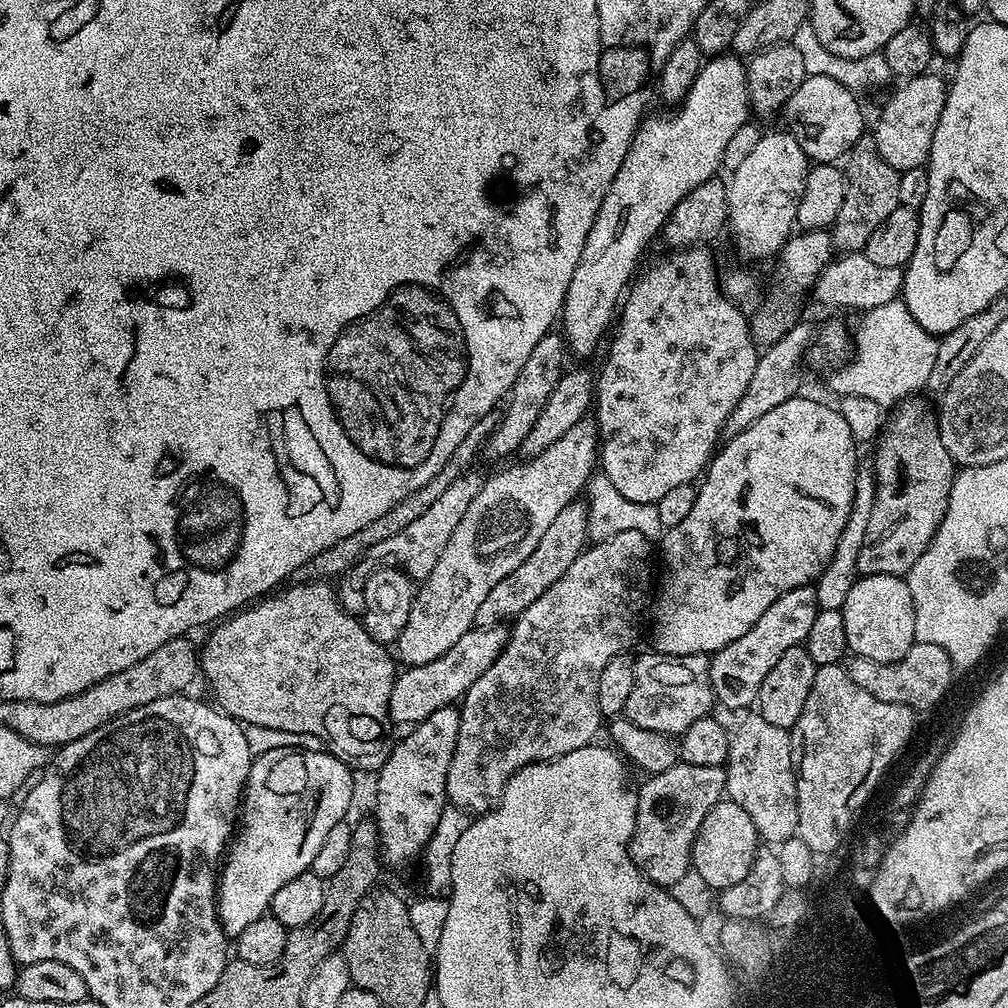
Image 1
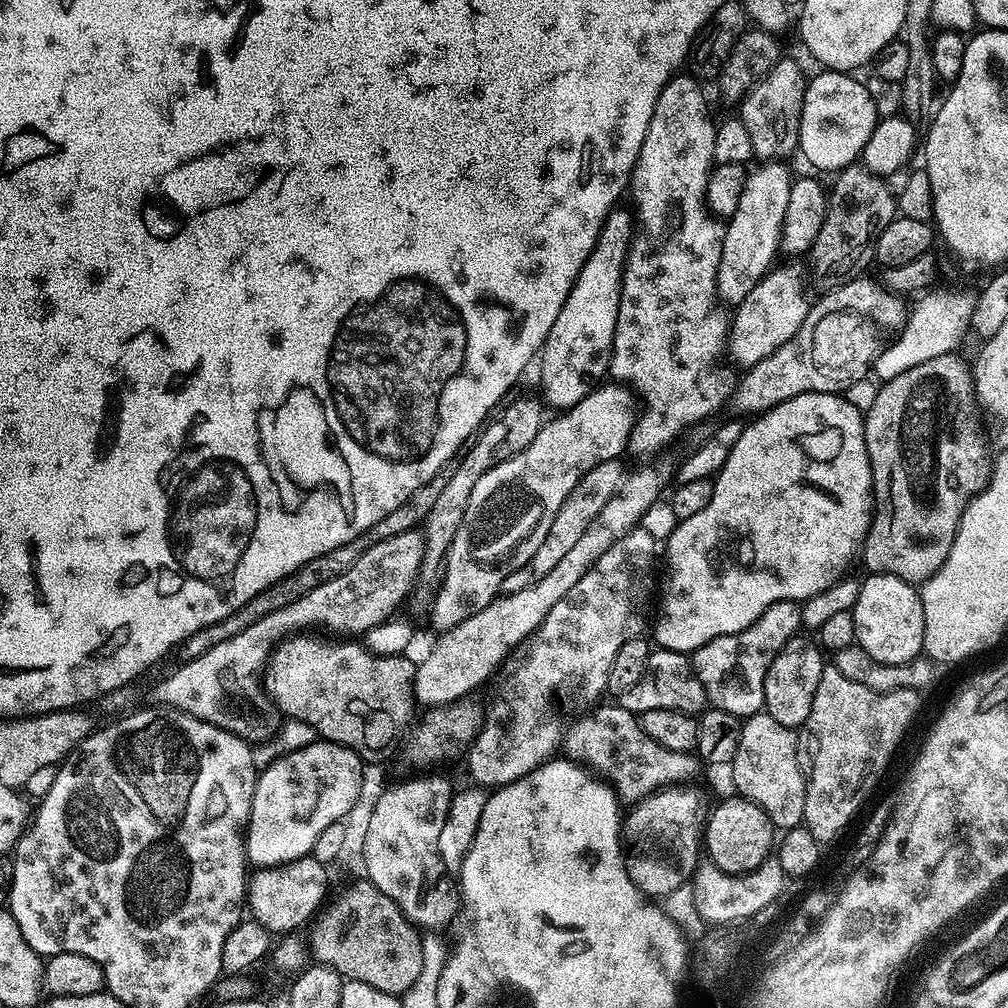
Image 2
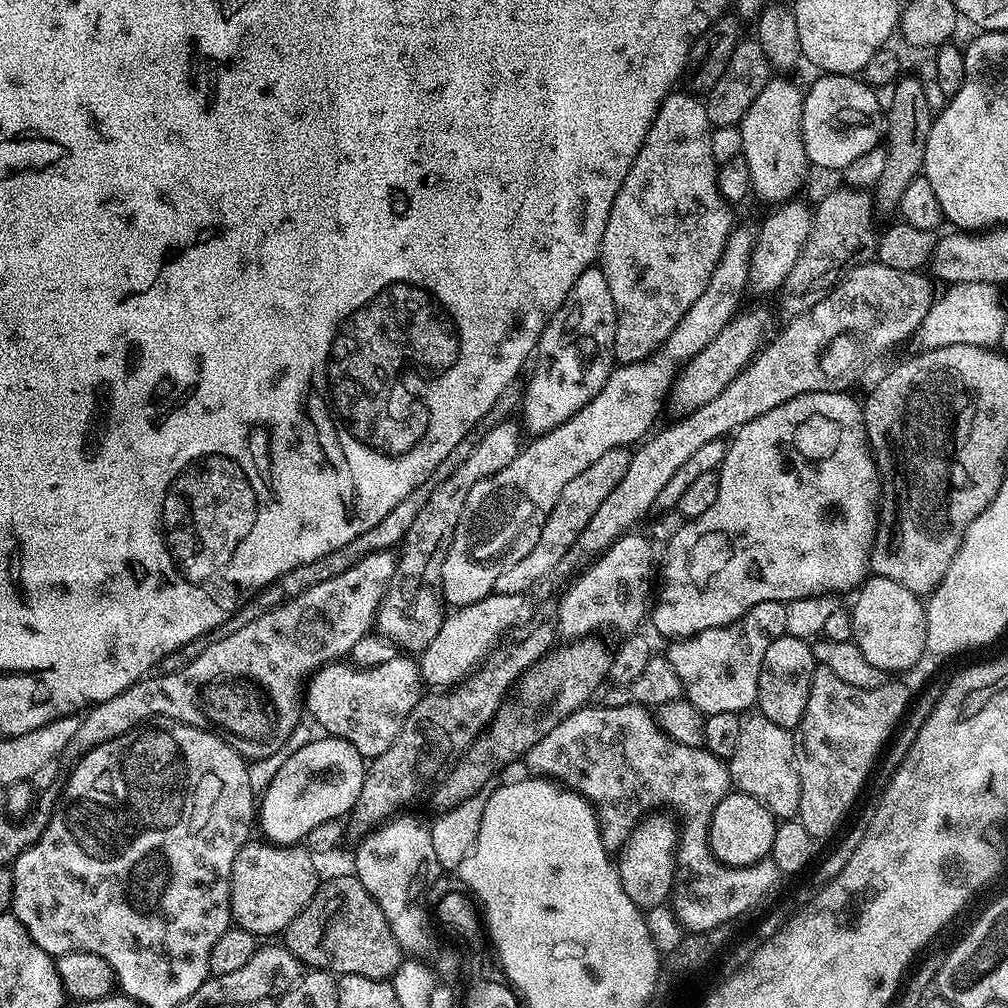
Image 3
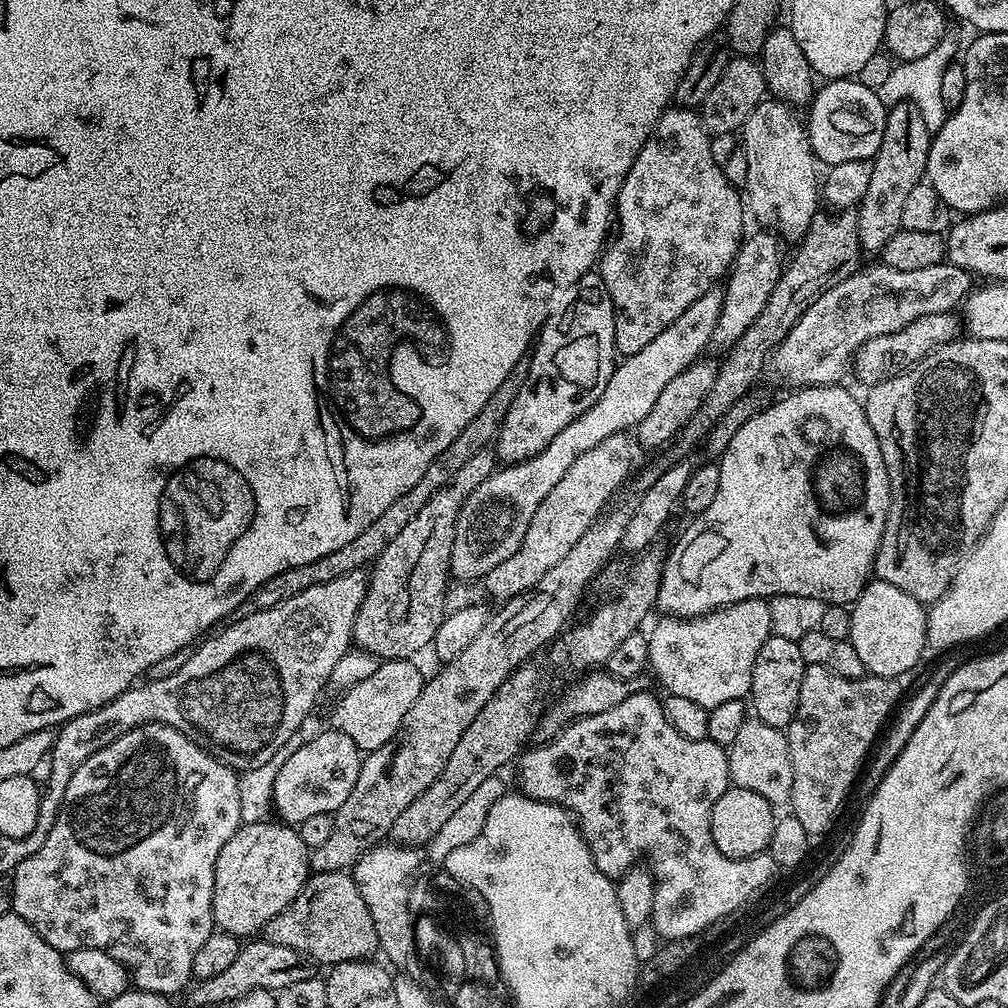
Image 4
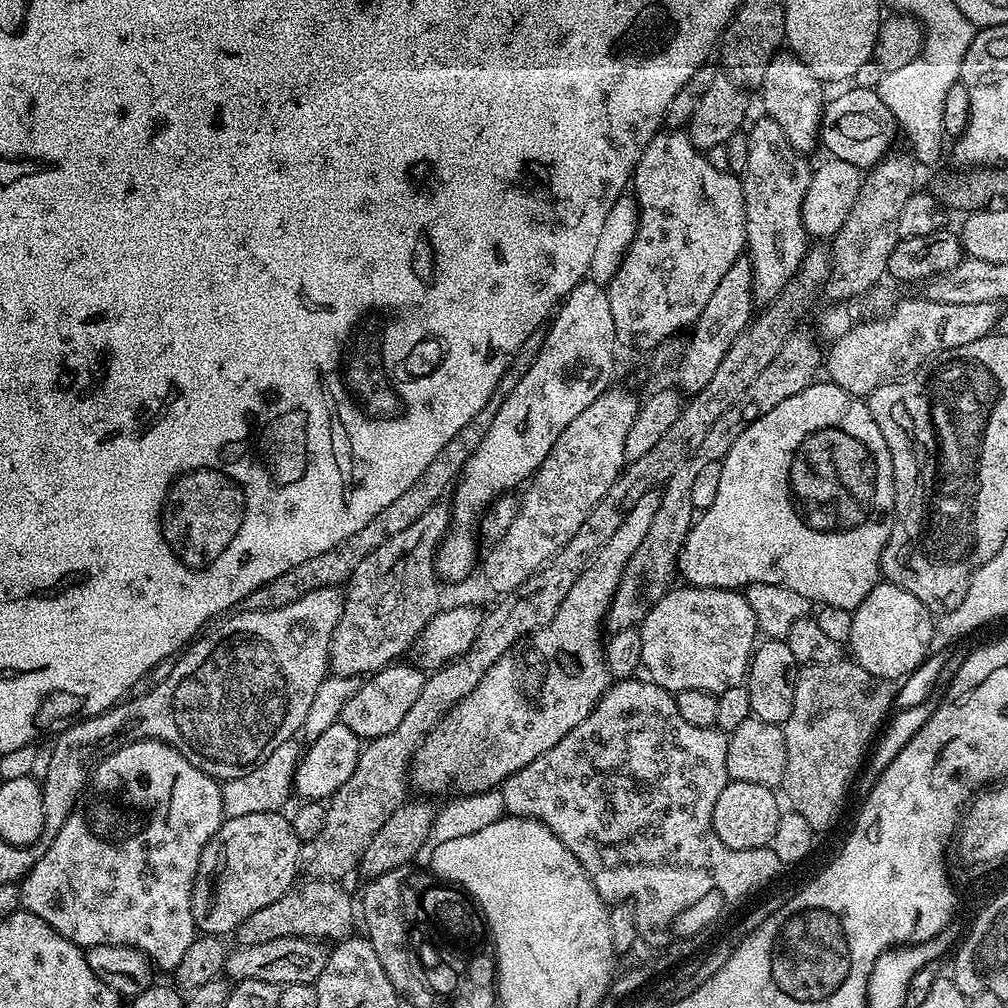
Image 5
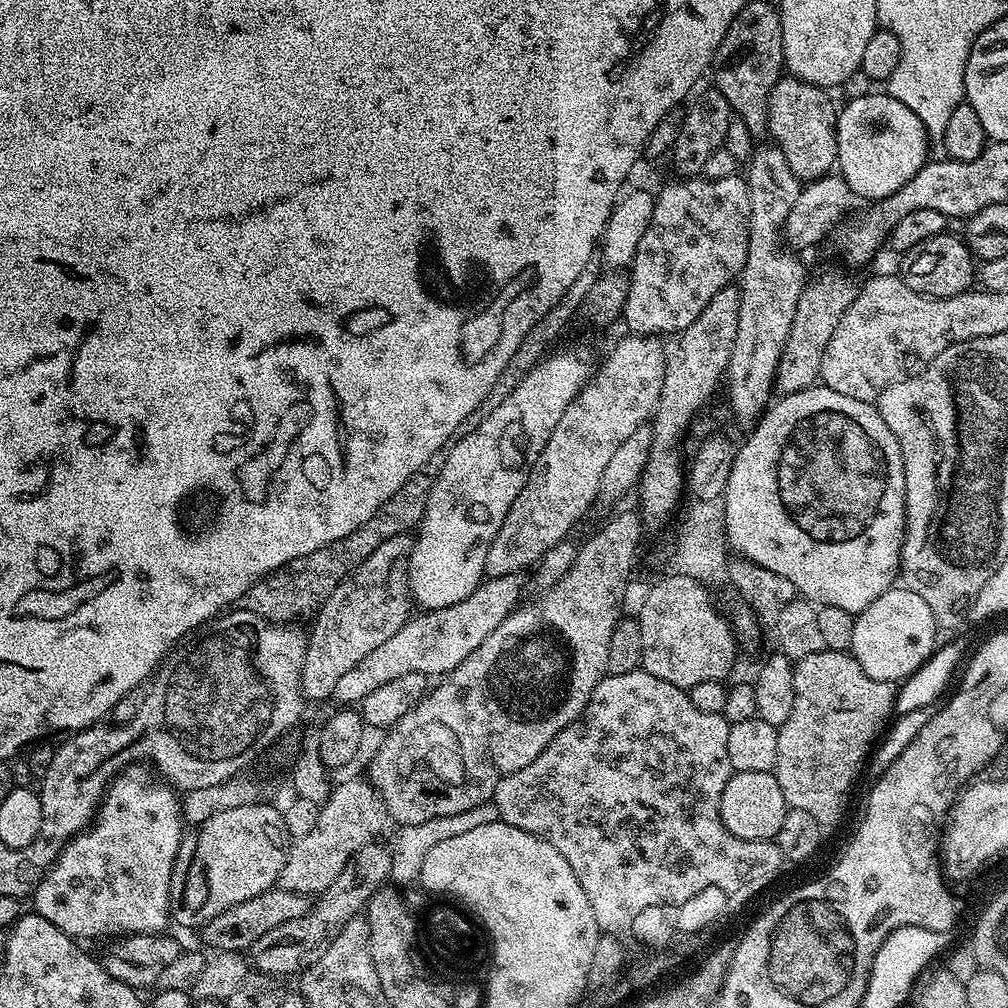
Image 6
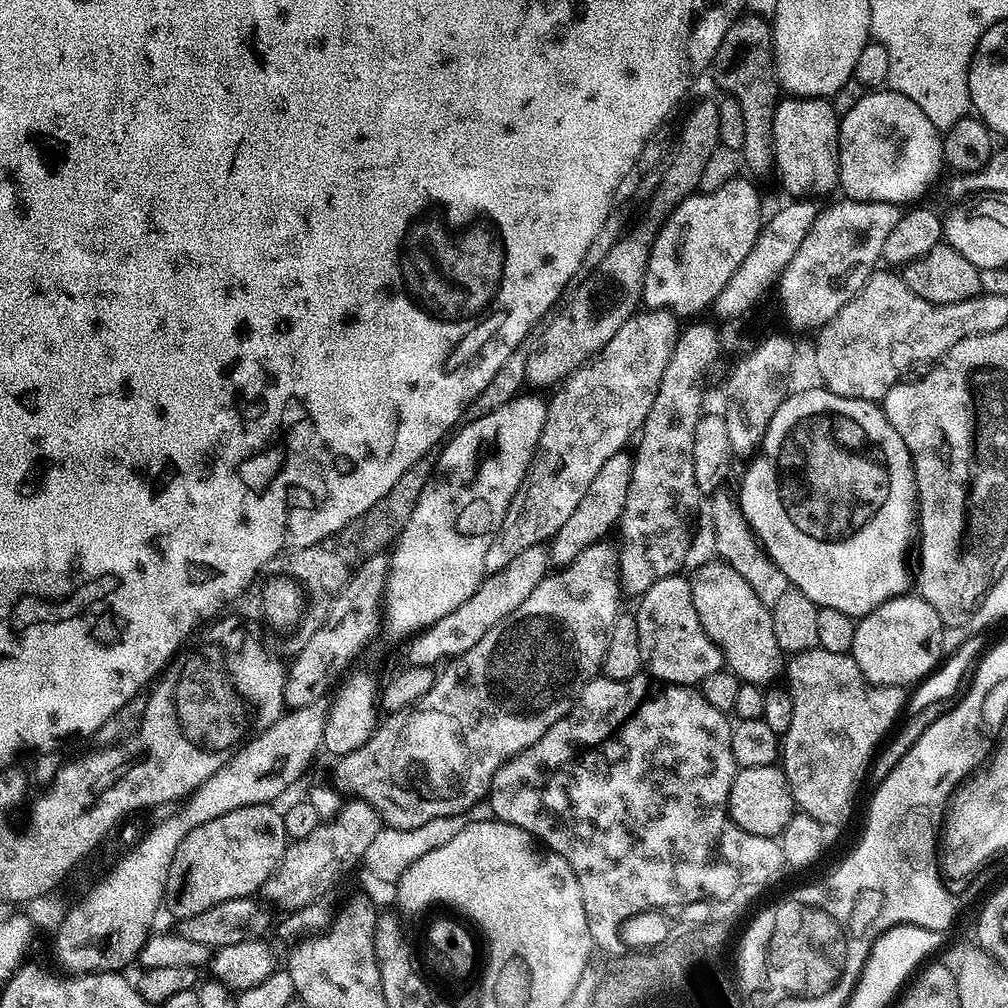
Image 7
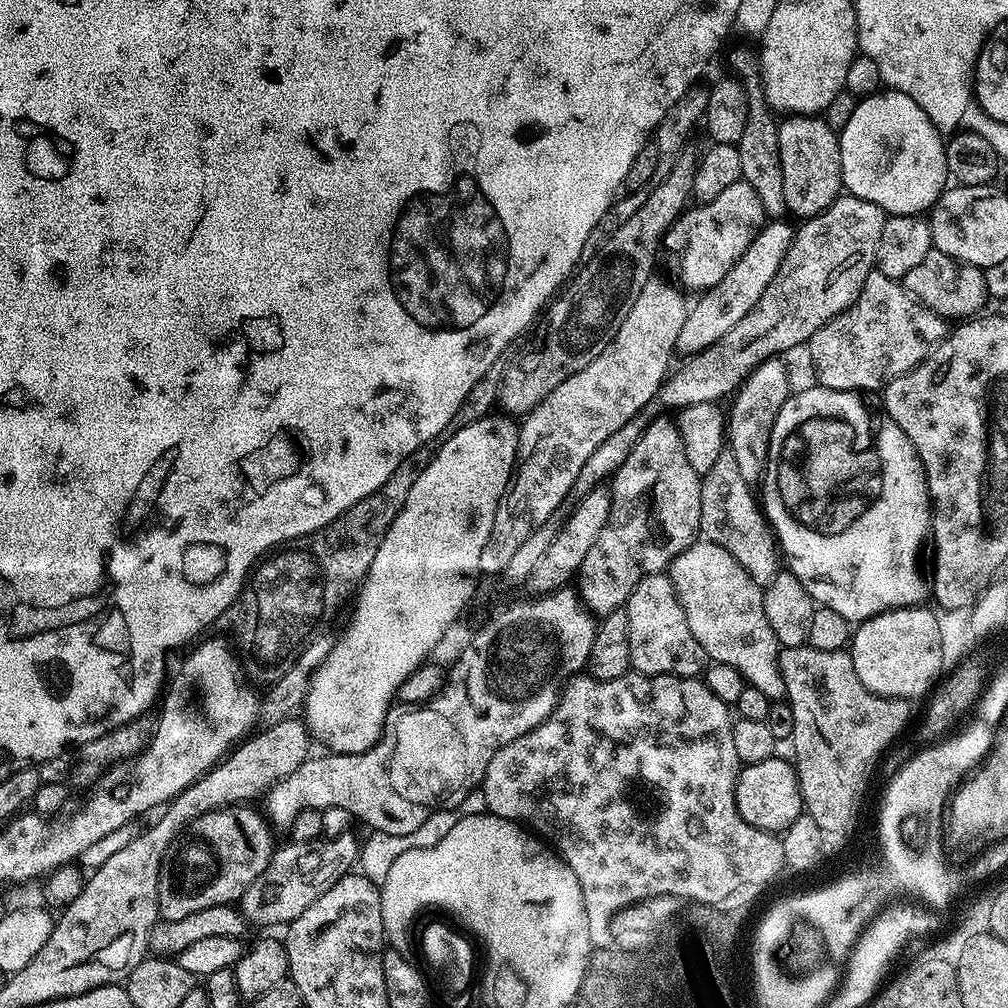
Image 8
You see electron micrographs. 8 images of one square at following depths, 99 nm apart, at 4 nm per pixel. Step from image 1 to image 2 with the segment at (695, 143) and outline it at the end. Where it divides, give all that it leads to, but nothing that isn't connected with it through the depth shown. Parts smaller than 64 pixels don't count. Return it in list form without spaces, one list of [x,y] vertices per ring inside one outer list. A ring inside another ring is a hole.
[[[623,206],[613,208],[604,219],[594,250],[582,266],[562,310],[558,310],[558,318],[554,318],[550,334],[544,339],[544,346],[538,353],[540,384],[544,387],[542,396],[556,410],[572,408],[592,391],[597,382],[605,379],[612,360],[620,287],[624,284],[624,263],[632,246],[633,235],[633,213],[631,216]]]

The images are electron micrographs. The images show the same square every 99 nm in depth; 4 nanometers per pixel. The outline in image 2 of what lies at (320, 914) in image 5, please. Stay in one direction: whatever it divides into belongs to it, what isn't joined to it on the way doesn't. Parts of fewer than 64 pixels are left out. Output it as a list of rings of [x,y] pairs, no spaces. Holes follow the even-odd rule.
[[[360,878],[353,888],[330,904],[327,905],[328,910],[326,908],[319,917],[321,920],[312,932],[312,940],[310,936],[311,955],[327,968],[333,968],[344,980],[366,982],[366,986],[374,986],[374,990],[403,997],[404,992],[414,986],[418,974],[422,974],[422,940],[417,925],[407,920],[400,907],[366,878]]]

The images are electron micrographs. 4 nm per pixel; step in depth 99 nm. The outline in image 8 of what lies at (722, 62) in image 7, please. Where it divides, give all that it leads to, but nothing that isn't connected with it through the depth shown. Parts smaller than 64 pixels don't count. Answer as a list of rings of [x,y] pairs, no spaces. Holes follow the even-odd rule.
[[[736,52],[732,56],[732,68],[737,77],[743,80],[744,89],[748,92],[748,117],[746,127],[742,130],[742,138],[736,143],[738,158],[742,161],[742,177],[754,186],[758,198],[762,202],[765,217],[784,218],[789,215],[786,206],[786,194],[782,187],[782,158],[778,134],[780,124],[770,111],[764,98],[764,85],[760,78],[760,66],[755,55],[748,52]]]

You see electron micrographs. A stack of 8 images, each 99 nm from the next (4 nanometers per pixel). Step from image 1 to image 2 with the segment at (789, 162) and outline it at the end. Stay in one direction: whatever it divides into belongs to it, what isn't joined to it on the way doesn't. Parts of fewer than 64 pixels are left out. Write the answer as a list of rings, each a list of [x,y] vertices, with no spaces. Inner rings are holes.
[[[764,162],[761,168],[751,169],[746,178],[746,184],[742,190],[742,198],[738,198],[738,210],[727,217],[724,229],[724,241],[722,242],[722,258],[718,262],[718,278],[716,279],[716,291],[719,299],[725,305],[735,306],[758,286],[758,282],[773,267],[776,252],[781,251],[780,235],[782,226],[786,218],[786,206],[790,206],[790,190],[794,179],[793,173],[788,173],[787,163],[784,162]]]

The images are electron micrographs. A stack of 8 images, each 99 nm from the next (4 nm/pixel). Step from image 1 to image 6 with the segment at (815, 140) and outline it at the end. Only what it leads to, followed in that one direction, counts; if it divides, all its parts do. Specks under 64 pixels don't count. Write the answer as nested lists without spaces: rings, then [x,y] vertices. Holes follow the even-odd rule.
[[[871,92],[862,98],[847,101],[839,111],[836,121],[836,154],[840,175],[850,186],[852,194],[875,202],[896,193],[927,163],[930,137],[921,119],[908,106],[887,92]]]

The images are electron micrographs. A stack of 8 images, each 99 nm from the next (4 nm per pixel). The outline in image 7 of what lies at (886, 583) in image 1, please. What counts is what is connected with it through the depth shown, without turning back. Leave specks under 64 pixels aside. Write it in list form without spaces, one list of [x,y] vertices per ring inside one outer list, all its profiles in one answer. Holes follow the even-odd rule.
[[[919,594],[895,596],[893,600],[879,604],[868,615],[859,617],[850,655],[870,684],[899,688],[916,686],[940,664],[940,642],[944,631],[946,625],[938,618],[938,610]]]

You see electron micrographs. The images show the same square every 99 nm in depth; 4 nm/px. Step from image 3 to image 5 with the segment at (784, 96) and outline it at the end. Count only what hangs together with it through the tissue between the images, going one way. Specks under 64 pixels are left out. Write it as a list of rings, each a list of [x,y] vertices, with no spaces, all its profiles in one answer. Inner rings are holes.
[[[767,118],[753,119],[747,129],[748,153],[746,170],[742,174],[744,186],[744,205],[746,206],[746,248],[752,261],[752,298],[753,301],[767,306],[772,299],[796,277],[796,271],[802,266],[804,255],[810,247],[808,231],[802,222],[802,206],[806,192],[812,181],[813,165],[808,165],[809,157],[790,146],[790,138],[782,134],[782,126]]]

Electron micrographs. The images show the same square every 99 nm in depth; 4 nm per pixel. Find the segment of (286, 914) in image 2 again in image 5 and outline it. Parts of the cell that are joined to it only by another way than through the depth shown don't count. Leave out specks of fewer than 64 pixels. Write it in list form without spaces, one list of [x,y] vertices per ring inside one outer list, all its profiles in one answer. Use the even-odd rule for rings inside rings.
[[[283,811],[272,813],[244,814],[241,817],[229,816],[224,823],[220,825],[220,829],[212,835],[212,840],[206,847],[200,859],[200,867],[202,871],[197,875],[196,882],[192,886],[192,913],[196,919],[196,927],[201,933],[209,936],[218,936],[221,938],[235,933],[242,922],[246,922],[246,918],[250,918],[250,914],[254,914],[254,910],[262,910],[266,906],[270,906],[270,902],[278,902],[278,898],[282,898],[282,894],[286,894],[289,888],[297,883],[298,869],[300,868],[300,839],[294,834],[292,829],[292,821]]]

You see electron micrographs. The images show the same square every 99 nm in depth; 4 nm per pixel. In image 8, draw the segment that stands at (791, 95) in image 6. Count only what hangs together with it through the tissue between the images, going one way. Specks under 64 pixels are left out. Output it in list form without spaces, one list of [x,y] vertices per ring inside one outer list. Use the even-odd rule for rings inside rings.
[[[819,115],[787,117],[780,124],[778,142],[782,158],[782,187],[786,206],[794,217],[811,218],[824,212],[841,195],[840,137]]]

